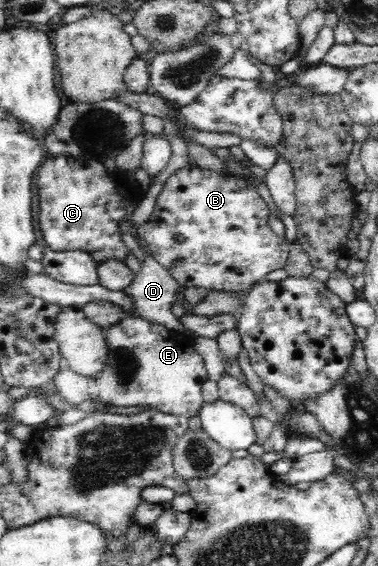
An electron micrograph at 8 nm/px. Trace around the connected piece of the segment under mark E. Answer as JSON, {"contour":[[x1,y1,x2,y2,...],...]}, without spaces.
{"contour":[[125,316,120,323,109,327,105,332,107,342,106,367,96,375,95,381,99,389,99,397,106,403,132,407,132,405,150,405,153,410,146,413,164,413,176,417,194,417,203,405,203,383,208,379,207,369,201,355,192,345,192,338,160,324,136,316]]}

